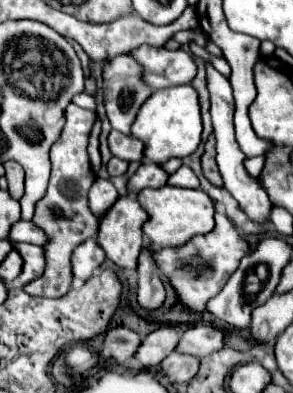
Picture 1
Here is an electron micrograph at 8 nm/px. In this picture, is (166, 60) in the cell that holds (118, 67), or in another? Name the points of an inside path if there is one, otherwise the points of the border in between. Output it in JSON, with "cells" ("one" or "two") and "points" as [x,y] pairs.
{"cells":"two","points":[[128,54],[130,55],[130,57],[133,57],[140,64],[142,81],[144,82],[144,85],[147,85],[150,89],[153,89],[153,91]]}

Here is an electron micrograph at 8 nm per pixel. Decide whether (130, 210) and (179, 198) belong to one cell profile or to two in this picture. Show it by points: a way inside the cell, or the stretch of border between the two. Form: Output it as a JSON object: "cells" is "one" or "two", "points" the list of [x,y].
{"cells":"two","points":[[132,195],[148,214],[148,220],[142,227],[147,241]]}

